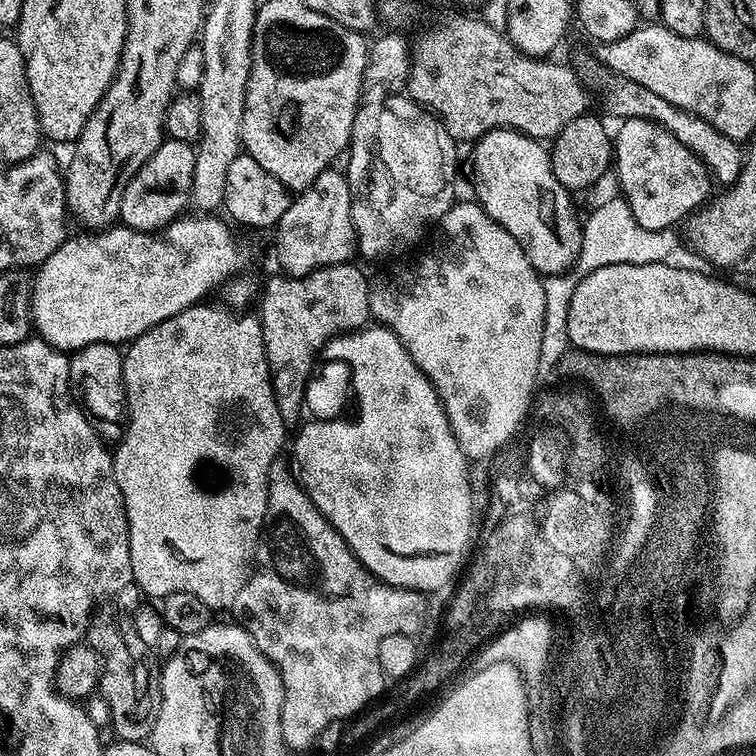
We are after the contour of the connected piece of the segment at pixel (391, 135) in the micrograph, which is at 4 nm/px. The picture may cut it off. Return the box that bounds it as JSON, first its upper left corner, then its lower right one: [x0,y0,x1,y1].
[346,94,457,260]

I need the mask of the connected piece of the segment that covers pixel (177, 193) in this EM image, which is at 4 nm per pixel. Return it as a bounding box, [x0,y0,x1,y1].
[119,139,196,232]

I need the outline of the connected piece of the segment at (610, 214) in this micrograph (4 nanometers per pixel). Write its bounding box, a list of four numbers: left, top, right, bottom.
[566,197,678,286]

